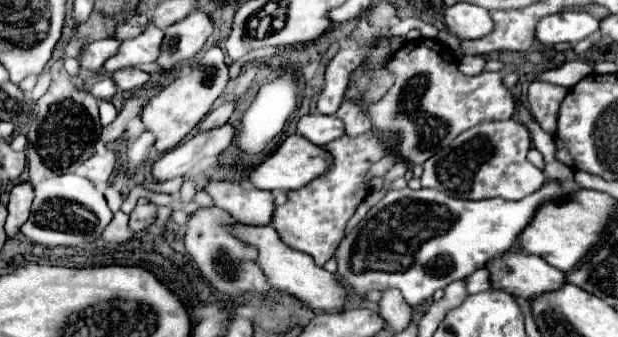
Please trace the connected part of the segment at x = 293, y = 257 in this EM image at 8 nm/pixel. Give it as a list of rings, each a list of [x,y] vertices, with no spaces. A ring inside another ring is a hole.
[[[236,223],[236,225],[230,227],[230,233],[236,239],[242,239],[246,245],[254,245],[254,249],[258,249],[256,263],[262,267],[262,273],[266,275],[266,281],[274,289],[290,293],[290,295],[298,297],[300,301],[304,301],[306,305],[310,305],[314,309],[322,309],[322,311],[340,309],[344,305],[346,287],[342,283],[338,283],[334,279],[334,275],[330,275],[328,271],[318,267],[310,259],[310,255],[302,255],[302,251],[294,251],[292,247],[286,247],[286,243],[282,243],[282,239],[278,239],[278,233],[274,231],[272,225],[250,227],[250,225]]]

